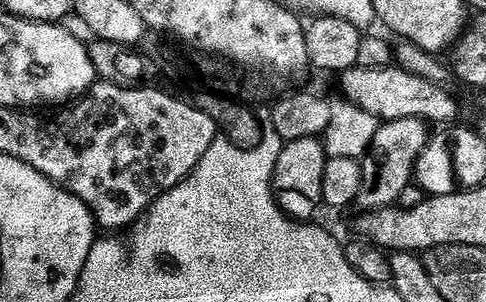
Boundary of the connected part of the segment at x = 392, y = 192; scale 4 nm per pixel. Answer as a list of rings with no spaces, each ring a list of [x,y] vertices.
[[[398,119],[380,124],[360,162],[361,188],[353,204],[356,212],[379,211],[398,202],[401,193],[412,182],[415,163],[423,151],[423,127],[425,128],[425,123],[422,119]]]

